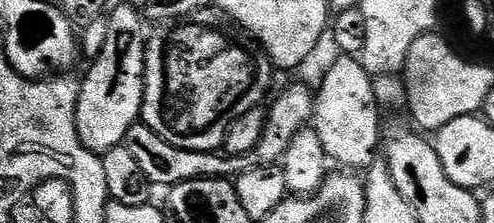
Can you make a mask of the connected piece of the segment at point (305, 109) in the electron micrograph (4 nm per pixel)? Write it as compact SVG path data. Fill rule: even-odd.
M291 88L284 96L275 100L275 105L267 112L267 125L261 136L261 142L257 142L255 149L247 156L229 156L214 152L190 152L181 150L165 138L161 138L145 123L135 124L129 130L126 138L126 146L133 153L133 158L141 165L141 170L151 179L152 185L167 184L174 186L183 180L201 180L204 178L234 178L240 172L260 166L275 166L283 159L283 155L289 150L289 144L302 128L312 123L315 114L316 93L307 88Z

